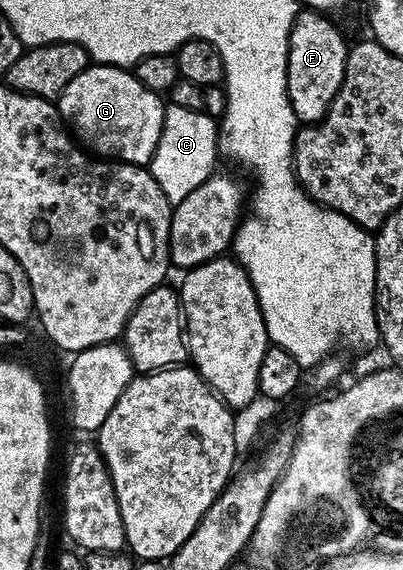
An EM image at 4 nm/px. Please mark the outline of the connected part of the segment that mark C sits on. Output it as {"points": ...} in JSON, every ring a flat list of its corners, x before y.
{"points":[[167,105,163,116,163,131,160,132,159,144,156,145,148,169,150,175,160,184,164,196,172,204,177,204,188,196,188,192,196,192,204,180,215,173,214,161,219,161,218,128,216,118,206,110,193,110]]}

